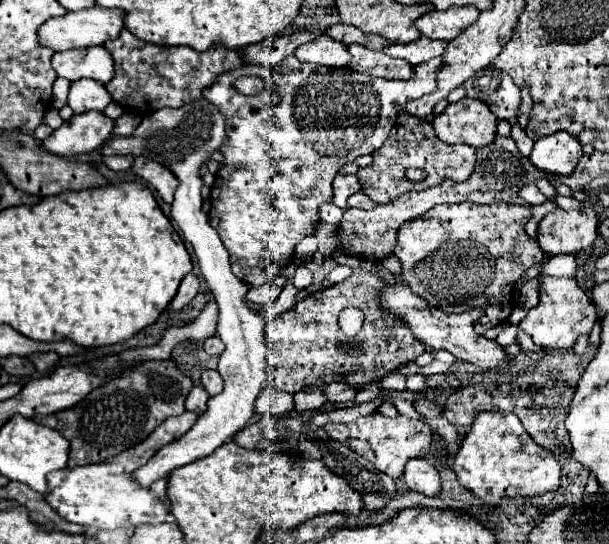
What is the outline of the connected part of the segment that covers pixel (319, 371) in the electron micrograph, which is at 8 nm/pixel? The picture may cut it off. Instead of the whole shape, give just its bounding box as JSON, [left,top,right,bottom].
[269,267,425,393]

